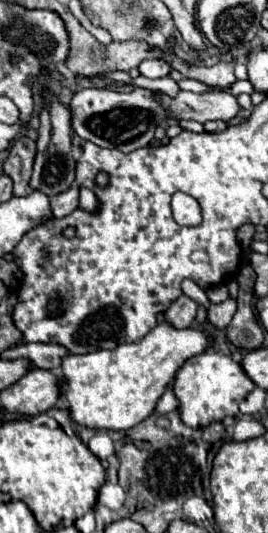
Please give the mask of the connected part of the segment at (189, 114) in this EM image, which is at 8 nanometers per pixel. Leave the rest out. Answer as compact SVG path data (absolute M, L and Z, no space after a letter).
M87 88L73 96L71 116L73 116L73 132L77 132L83 140L89 140L101 148L115 148L119 152L133 152L143 146L149 146L153 140L155 128L163 126L165 120L231 120L239 114L239 104L235 96L225 90L213 90L203 94L179 92L177 96L167 96L165 92L153 92L145 88L133 88L131 92L113 92L105 88Z

